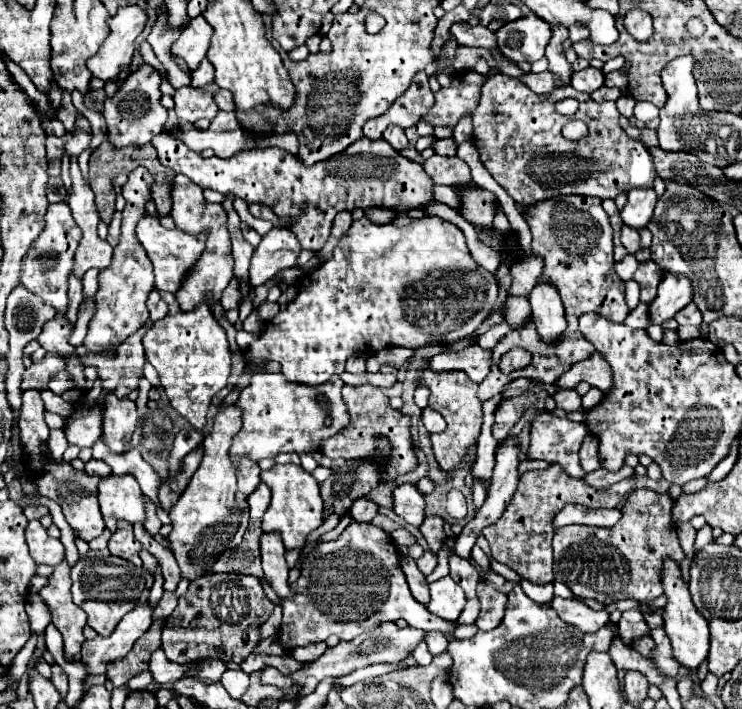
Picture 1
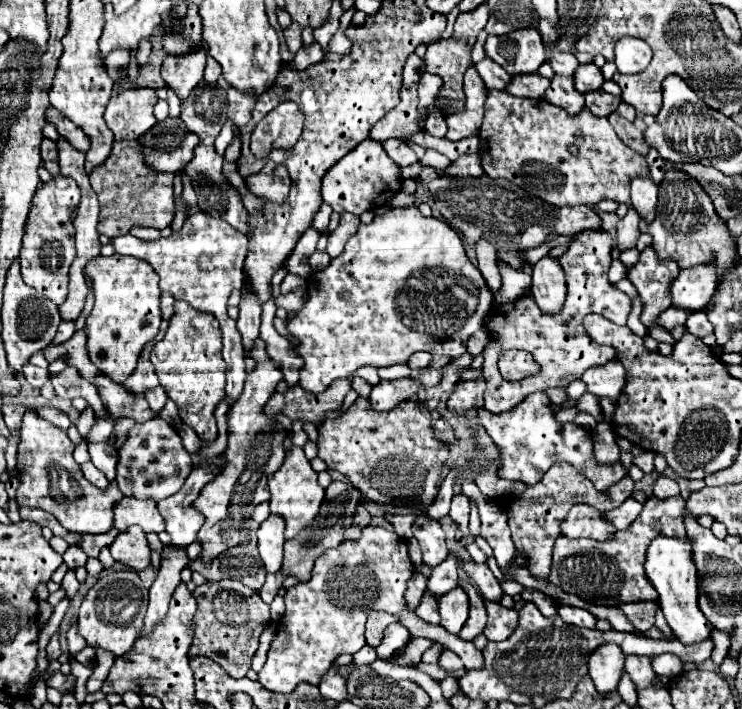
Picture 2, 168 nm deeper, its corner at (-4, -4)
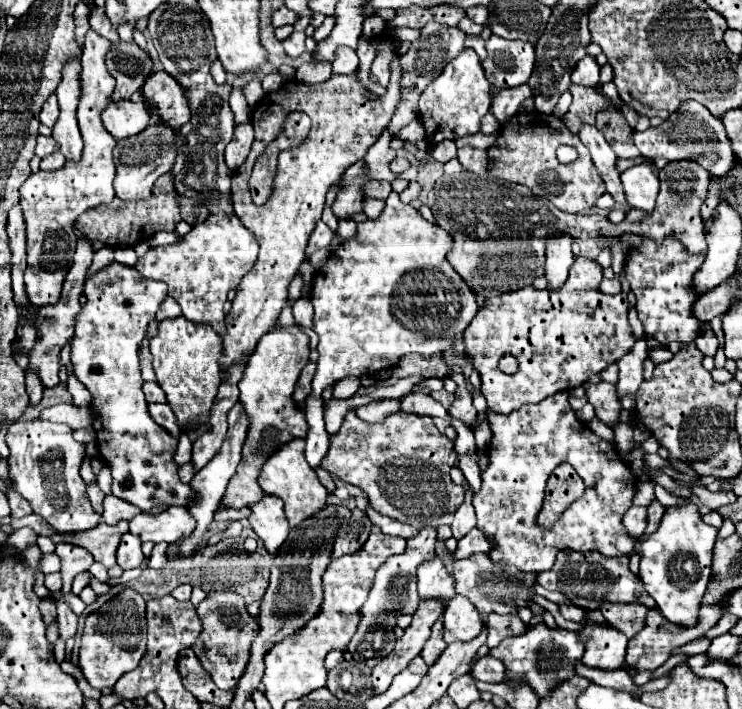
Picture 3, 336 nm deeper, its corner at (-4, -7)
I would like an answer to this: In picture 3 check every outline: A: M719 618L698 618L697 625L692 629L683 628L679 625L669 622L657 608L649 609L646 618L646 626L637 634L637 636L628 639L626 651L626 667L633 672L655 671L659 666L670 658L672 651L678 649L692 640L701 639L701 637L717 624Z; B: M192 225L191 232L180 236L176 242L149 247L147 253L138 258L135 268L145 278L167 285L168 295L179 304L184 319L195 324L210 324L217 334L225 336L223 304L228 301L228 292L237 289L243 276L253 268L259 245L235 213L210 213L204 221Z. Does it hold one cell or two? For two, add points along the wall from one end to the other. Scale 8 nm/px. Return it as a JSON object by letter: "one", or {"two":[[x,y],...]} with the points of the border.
{"A":"one","B":"one"}

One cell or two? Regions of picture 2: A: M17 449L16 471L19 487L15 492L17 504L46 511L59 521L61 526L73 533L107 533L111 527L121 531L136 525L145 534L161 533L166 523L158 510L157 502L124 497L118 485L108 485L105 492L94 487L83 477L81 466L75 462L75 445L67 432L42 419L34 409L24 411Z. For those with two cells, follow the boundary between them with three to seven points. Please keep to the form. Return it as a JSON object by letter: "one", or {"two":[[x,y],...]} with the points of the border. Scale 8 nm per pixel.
{"A":{"two":[[123,497],[112,508],[114,525]]}}

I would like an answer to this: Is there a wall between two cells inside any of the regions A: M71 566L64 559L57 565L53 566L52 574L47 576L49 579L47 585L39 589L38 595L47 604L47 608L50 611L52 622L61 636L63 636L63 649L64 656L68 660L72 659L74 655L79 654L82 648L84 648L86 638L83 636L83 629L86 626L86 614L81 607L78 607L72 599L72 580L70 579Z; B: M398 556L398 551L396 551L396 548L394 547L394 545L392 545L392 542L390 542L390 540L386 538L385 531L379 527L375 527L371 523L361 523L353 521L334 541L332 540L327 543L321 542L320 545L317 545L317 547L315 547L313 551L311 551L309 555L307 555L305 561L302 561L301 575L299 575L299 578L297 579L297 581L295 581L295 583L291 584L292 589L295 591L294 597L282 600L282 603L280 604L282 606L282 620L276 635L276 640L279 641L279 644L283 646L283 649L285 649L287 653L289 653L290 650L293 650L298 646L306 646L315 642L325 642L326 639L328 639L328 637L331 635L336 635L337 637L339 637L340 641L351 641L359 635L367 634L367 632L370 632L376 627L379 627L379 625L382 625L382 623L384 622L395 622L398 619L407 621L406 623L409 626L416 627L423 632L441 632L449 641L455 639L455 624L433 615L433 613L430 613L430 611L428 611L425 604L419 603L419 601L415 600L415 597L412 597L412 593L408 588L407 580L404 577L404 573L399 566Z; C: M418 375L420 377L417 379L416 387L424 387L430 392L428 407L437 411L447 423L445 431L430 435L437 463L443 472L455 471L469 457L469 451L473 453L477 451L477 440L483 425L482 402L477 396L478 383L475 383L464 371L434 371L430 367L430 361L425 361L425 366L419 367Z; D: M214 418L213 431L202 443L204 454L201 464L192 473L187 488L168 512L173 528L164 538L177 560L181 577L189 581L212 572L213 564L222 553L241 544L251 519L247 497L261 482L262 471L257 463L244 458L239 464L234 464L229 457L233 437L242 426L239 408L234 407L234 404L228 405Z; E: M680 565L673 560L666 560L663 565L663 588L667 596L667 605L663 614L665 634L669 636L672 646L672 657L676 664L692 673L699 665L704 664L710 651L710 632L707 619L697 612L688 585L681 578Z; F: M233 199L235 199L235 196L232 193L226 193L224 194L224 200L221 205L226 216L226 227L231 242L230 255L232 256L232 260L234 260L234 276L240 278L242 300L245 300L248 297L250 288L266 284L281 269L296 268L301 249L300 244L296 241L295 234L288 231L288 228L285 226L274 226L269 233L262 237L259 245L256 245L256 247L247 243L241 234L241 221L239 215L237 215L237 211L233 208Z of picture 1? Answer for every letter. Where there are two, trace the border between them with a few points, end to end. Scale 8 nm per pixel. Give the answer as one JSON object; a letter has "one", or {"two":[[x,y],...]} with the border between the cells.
{"A":"one","B":"one","C":"one","D":"one","E":"one","F":{"two":[[256,247],[250,256],[247,269],[247,281],[252,286]]}}

